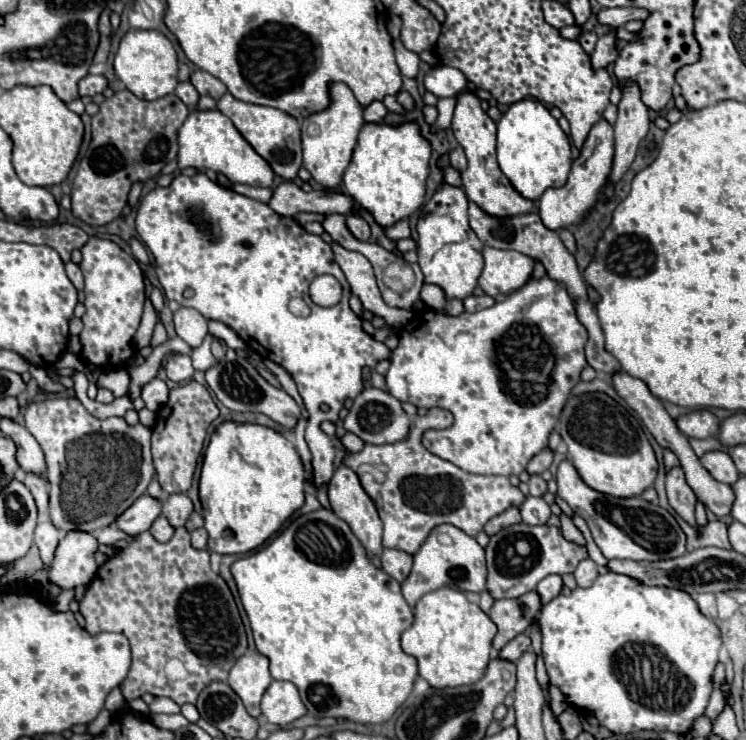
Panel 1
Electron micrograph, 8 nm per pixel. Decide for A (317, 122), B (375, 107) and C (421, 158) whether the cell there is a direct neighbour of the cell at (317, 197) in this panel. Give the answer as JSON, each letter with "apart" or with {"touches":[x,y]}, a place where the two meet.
{"A":{"touches":[329,188]},"B":"apart","C":{"touches":[353,198]}}

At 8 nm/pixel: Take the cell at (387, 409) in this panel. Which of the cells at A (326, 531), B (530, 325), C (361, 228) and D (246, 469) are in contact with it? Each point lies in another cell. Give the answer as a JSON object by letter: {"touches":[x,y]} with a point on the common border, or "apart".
{"A":"apart","B":{"touches":[393,396]},"C":"apart","D":"apart"}

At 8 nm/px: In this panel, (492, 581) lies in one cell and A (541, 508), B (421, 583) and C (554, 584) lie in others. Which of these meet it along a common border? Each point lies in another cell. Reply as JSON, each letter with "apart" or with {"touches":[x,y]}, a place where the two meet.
{"A":{"touches":[533,524]},"B":{"touches":[486,568]},"C":{"touches":[545,577]}}

